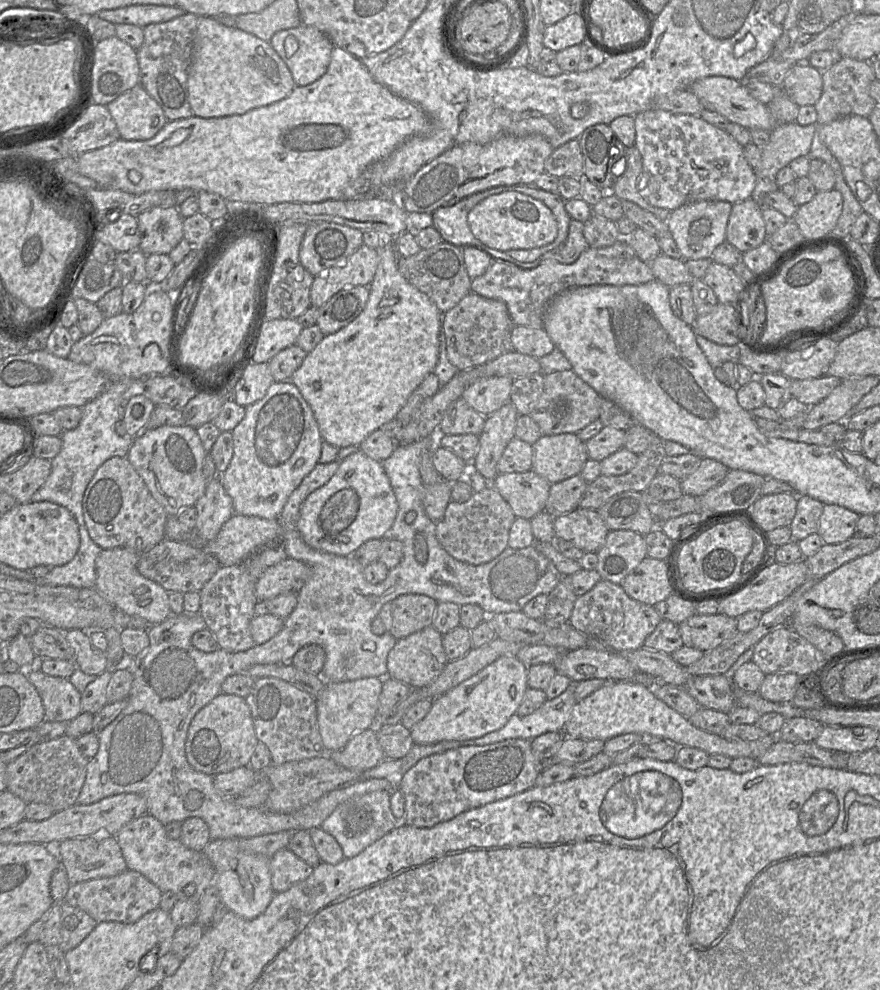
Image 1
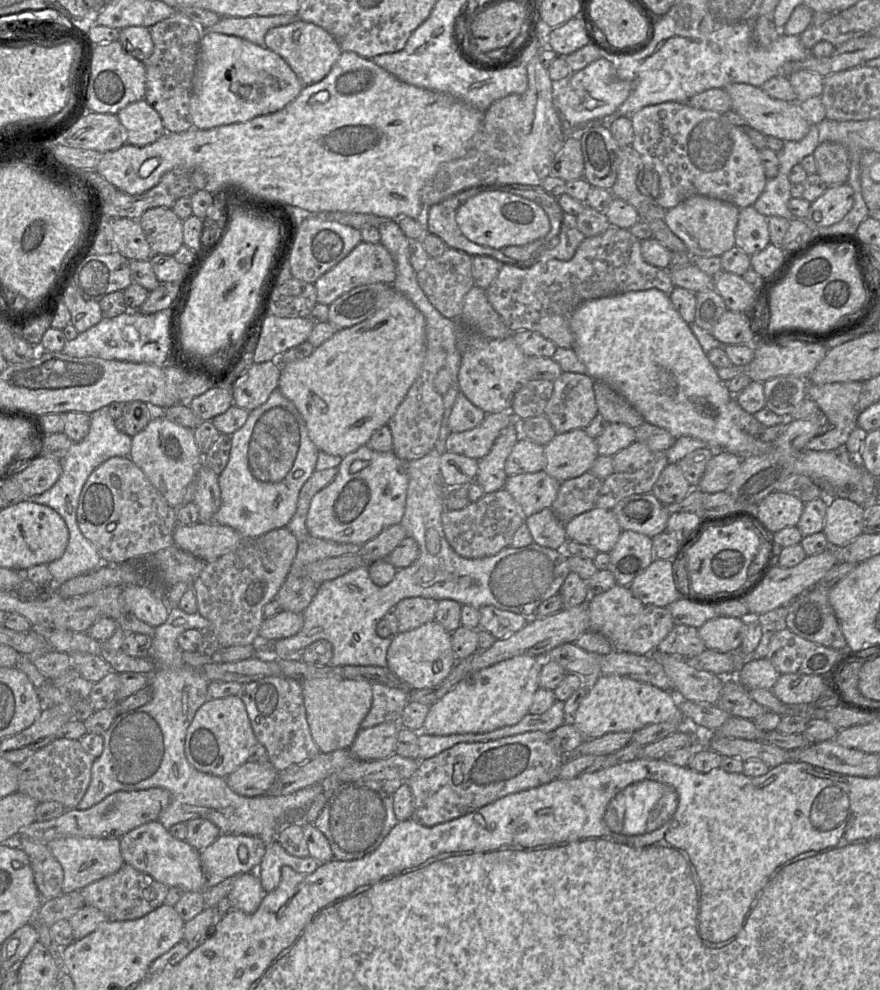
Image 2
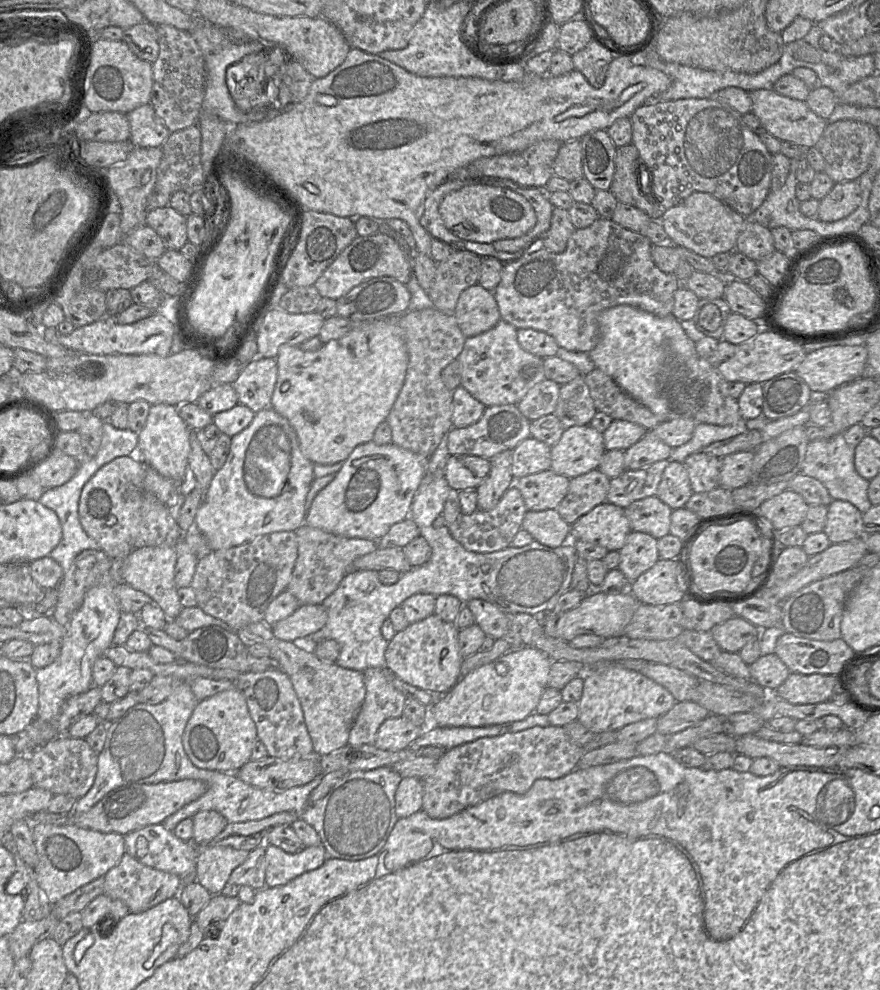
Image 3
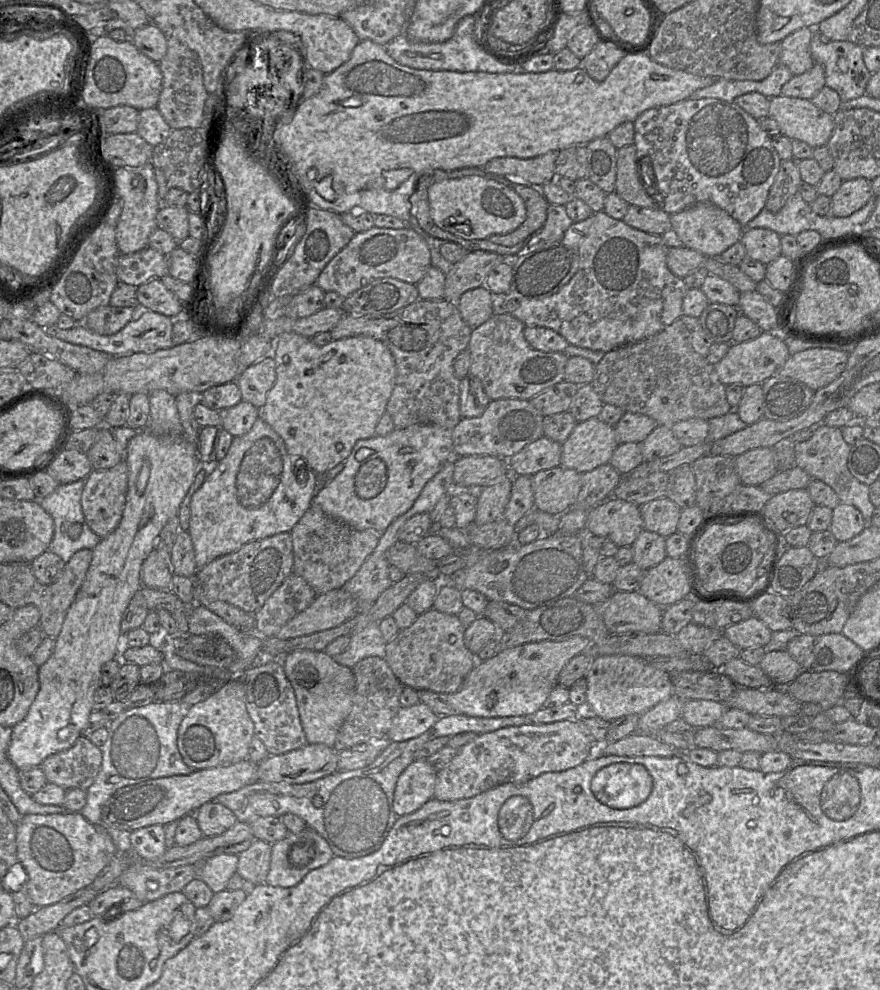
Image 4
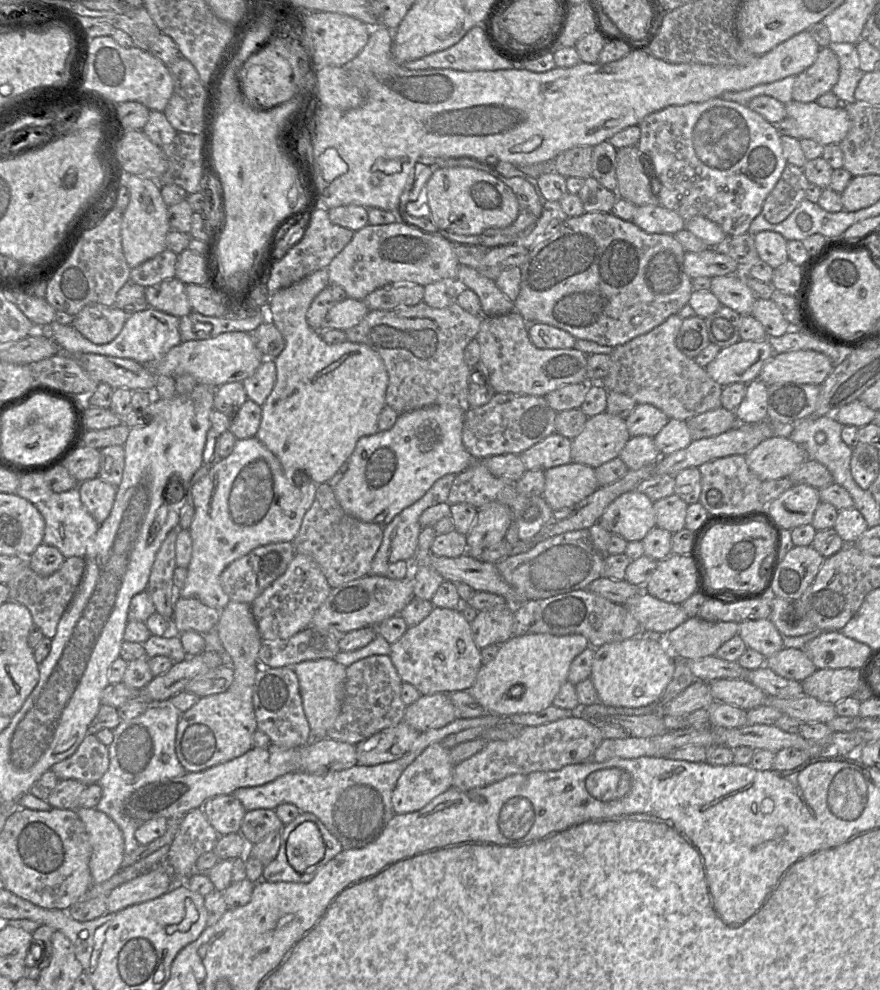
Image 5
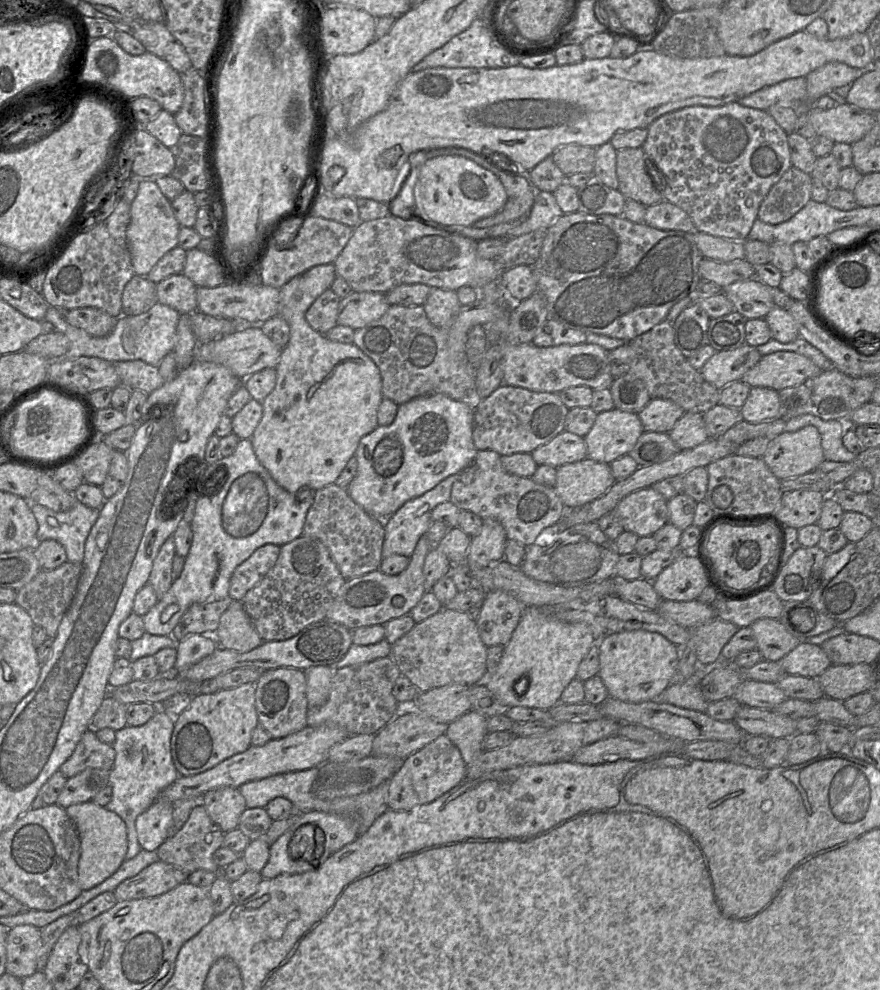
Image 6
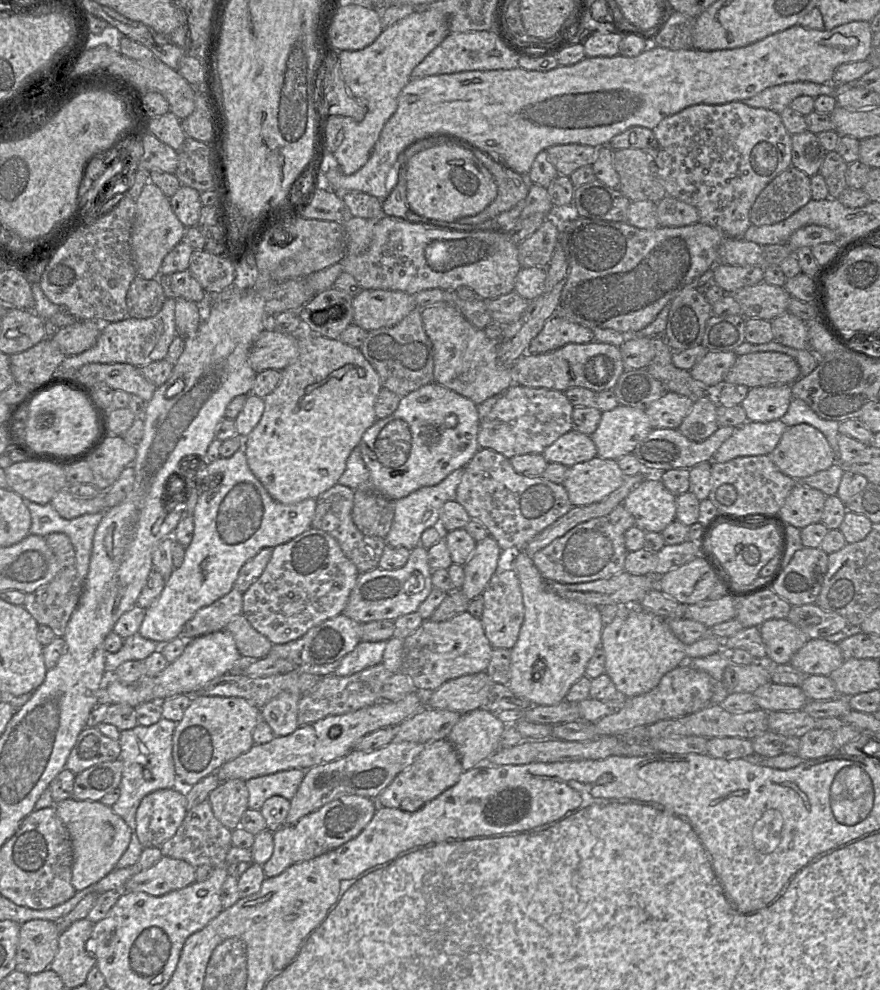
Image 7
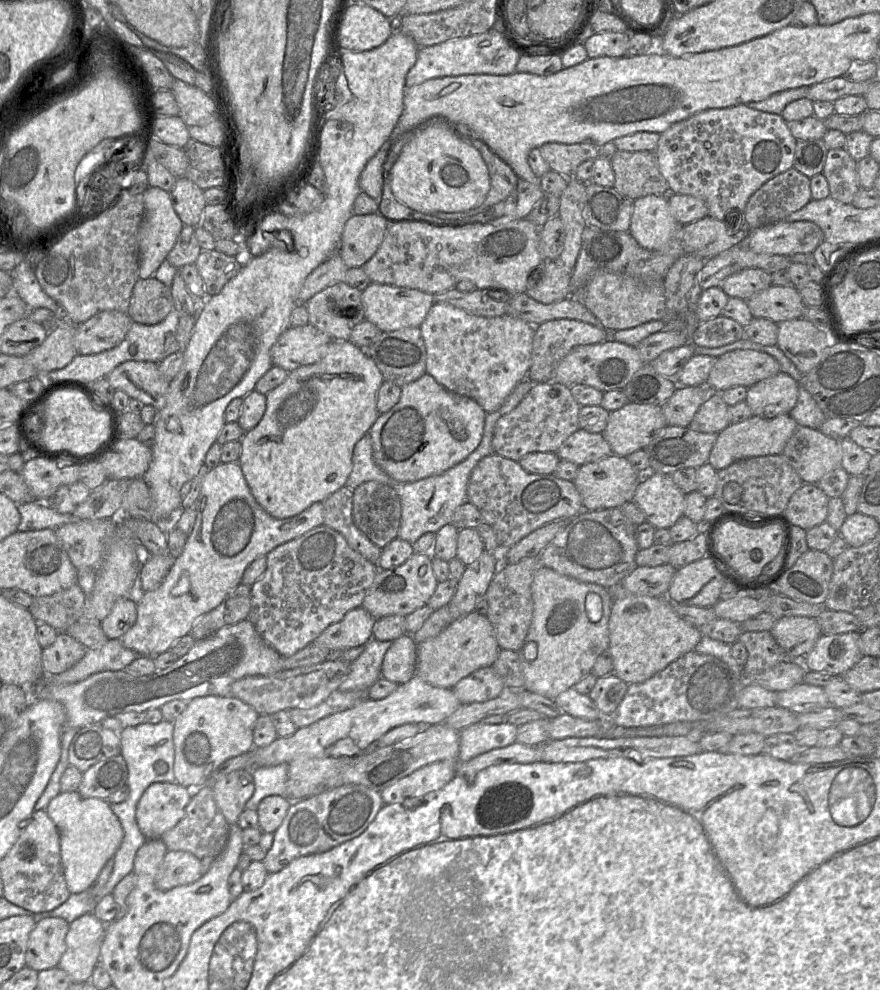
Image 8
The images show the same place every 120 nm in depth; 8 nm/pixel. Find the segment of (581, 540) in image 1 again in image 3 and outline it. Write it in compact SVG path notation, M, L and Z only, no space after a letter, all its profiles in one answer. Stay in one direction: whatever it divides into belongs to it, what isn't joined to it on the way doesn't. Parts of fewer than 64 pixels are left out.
M605 501L580 517L571 527L572 538L619 551L632 532L625 509Z

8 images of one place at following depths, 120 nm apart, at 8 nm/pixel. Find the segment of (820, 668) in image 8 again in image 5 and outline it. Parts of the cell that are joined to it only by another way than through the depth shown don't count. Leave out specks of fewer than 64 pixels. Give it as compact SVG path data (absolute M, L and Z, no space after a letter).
M785 648L766 658L765 666L777 675L802 682L817 668L802 648Z

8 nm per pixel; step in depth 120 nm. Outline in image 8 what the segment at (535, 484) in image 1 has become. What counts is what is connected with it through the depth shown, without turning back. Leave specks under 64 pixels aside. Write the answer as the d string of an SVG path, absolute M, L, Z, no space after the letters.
M612 453L598 461L579 466L573 482L581 496L583 510L593 511L617 508L628 501L632 501L640 479L639 473L626 457Z

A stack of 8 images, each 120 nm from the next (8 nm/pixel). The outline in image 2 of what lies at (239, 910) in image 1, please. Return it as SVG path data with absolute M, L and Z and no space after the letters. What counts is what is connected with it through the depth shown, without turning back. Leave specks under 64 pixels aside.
M250 872L237 877L227 897L232 902L232 908L252 914L259 908L266 893L257 873Z

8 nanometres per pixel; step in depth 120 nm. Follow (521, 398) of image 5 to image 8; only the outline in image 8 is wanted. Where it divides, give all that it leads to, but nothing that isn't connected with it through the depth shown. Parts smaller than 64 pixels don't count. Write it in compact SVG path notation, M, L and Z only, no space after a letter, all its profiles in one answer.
M555 382L535 383L511 412L497 420L492 438L494 453L519 461L533 452L556 452L580 428L580 408L570 387Z

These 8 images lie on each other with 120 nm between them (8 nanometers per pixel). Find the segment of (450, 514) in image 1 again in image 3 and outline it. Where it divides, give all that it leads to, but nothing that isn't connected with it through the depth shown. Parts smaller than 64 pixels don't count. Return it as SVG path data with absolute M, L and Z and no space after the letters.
M511 486L499 503L491 510L477 509L470 515L461 514L456 521L447 524L453 538L466 550L478 553L491 553L511 546L528 509L521 492L516 486Z

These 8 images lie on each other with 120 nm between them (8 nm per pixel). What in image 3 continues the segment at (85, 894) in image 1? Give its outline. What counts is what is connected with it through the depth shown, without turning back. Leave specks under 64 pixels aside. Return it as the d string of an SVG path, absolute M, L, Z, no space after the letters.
M128 853L123 855L120 862L111 868L104 878L104 894L122 901L131 913L146 911L169 898L178 896L182 889L180 876L144 865Z

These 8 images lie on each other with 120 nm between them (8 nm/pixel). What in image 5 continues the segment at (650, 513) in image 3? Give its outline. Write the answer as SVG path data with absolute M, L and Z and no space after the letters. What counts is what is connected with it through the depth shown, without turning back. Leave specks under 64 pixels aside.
M671 494L654 501L656 526L672 534L685 528L688 504L678 495Z

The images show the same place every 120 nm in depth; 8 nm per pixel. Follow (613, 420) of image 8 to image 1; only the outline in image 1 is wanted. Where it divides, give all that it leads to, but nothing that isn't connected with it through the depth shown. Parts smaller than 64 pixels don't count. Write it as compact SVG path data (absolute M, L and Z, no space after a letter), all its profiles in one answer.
M576 433L542 435L532 448L532 470L550 484L580 474L589 459L585 442Z

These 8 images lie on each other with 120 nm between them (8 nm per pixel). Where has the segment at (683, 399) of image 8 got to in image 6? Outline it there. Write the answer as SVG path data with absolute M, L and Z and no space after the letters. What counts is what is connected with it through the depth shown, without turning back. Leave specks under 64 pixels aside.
M651 398L638 416L644 431L668 433L684 413L685 410L670 399Z

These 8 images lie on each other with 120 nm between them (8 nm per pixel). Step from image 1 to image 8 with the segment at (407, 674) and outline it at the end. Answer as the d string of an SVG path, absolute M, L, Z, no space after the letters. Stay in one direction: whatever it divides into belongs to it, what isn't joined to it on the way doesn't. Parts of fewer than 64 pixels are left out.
M472 611L451 621L437 636L417 643L415 675L432 686L452 689L474 671L492 666L500 650L487 616Z

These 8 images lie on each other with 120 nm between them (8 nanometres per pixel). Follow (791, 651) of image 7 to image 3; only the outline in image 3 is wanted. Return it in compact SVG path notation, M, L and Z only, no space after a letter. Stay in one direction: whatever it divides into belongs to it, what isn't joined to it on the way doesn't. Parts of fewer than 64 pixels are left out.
M733 616L717 624L709 632L722 651L738 653L749 640L759 637L760 631L748 620Z

